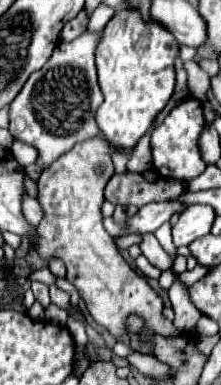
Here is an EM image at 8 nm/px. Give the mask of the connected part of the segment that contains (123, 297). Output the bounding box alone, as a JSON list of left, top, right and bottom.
[38,137,182,355]

